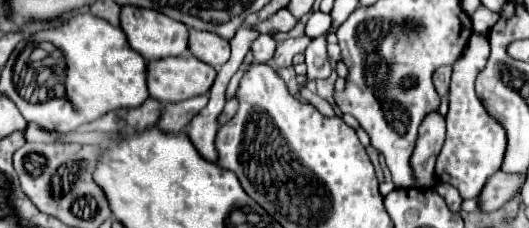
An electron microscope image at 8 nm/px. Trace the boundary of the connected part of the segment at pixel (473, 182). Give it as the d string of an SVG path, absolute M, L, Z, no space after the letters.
M472 34L468 38L466 50L462 58L452 64L452 84L448 98L448 114L446 114L446 142L436 162L436 176L440 182L448 182L458 188L462 198L476 198L484 188L486 180L500 170L504 150L506 150L506 132L498 122L484 110L482 102L474 92L474 80L478 72L486 66L490 54L488 40L480 34Z

